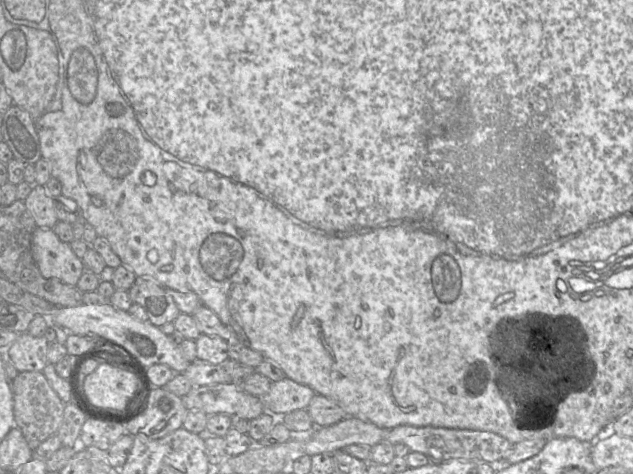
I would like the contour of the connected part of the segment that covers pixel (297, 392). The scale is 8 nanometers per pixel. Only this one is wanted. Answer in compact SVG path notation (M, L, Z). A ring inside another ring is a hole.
M289 378L272 381L268 392L260 397L265 413L281 417L289 412L306 409L316 392Z

